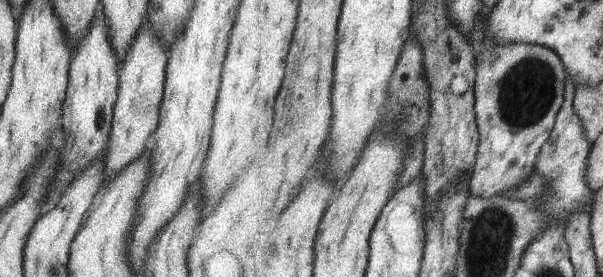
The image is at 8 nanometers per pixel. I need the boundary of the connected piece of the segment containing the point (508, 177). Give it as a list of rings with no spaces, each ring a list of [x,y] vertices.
[[[484,16],[471,38],[477,52],[476,119],[481,137],[470,194],[488,199],[511,187],[518,187],[531,173],[535,173],[536,160],[542,146],[551,138],[557,115],[566,100],[566,80],[569,74],[562,57],[552,48],[533,43],[510,43],[502,47],[490,45],[486,40],[485,21]]]

